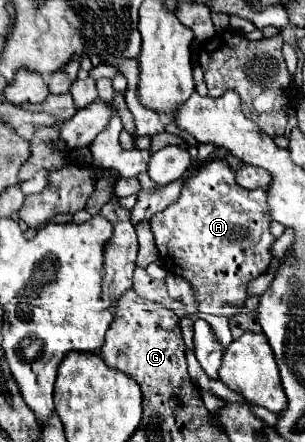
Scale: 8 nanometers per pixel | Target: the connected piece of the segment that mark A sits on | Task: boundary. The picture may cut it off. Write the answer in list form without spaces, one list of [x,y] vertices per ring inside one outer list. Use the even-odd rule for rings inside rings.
[[[226,161],[204,165],[194,179],[184,183],[180,197],[150,219],[160,259],[168,271],[182,275],[194,293],[202,313],[222,307],[244,307],[248,283],[270,265],[270,215],[266,215],[266,191],[242,189],[234,183],[234,171]]]

